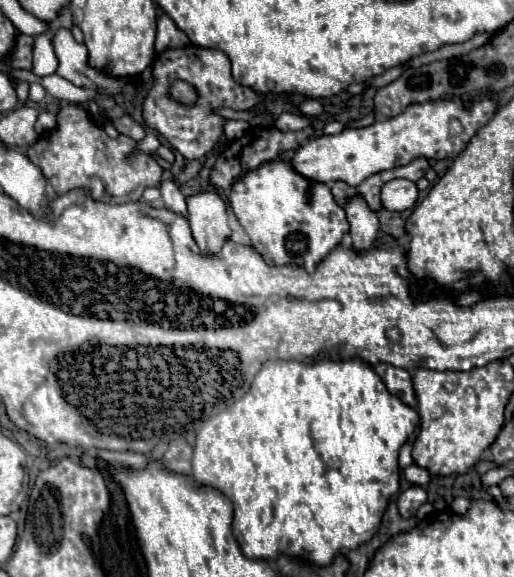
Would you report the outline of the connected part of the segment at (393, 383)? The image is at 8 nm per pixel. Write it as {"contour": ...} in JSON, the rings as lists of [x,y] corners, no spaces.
{"contour":[[[378,364],[378,366],[374,366],[374,370],[380,374],[382,382],[386,384],[386,388],[388,388],[388,392],[390,392],[392,396],[398,396],[404,404],[416,408],[418,400],[416,400],[416,396],[414,396],[412,378],[410,378],[410,374],[408,374],[406,370],[396,368],[396,366],[392,366],[392,364]]]}

